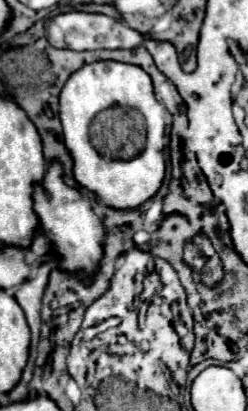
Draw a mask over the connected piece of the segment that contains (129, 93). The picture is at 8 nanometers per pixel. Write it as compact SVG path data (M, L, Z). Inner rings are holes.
M104 60L92 62L80 68L70 76L59 95L59 118L64 128L64 146L72 156L72 172L76 182L92 192L110 208L140 208L146 200L150 200L162 186L166 176L166 160L164 160L164 134L167 129L168 104L156 100L152 90L150 76L132 64ZM110 104L130 104L140 110L148 122L148 142L142 154L132 158L130 162L110 162L104 160L90 144L88 126L92 118L102 110L110 108Z

